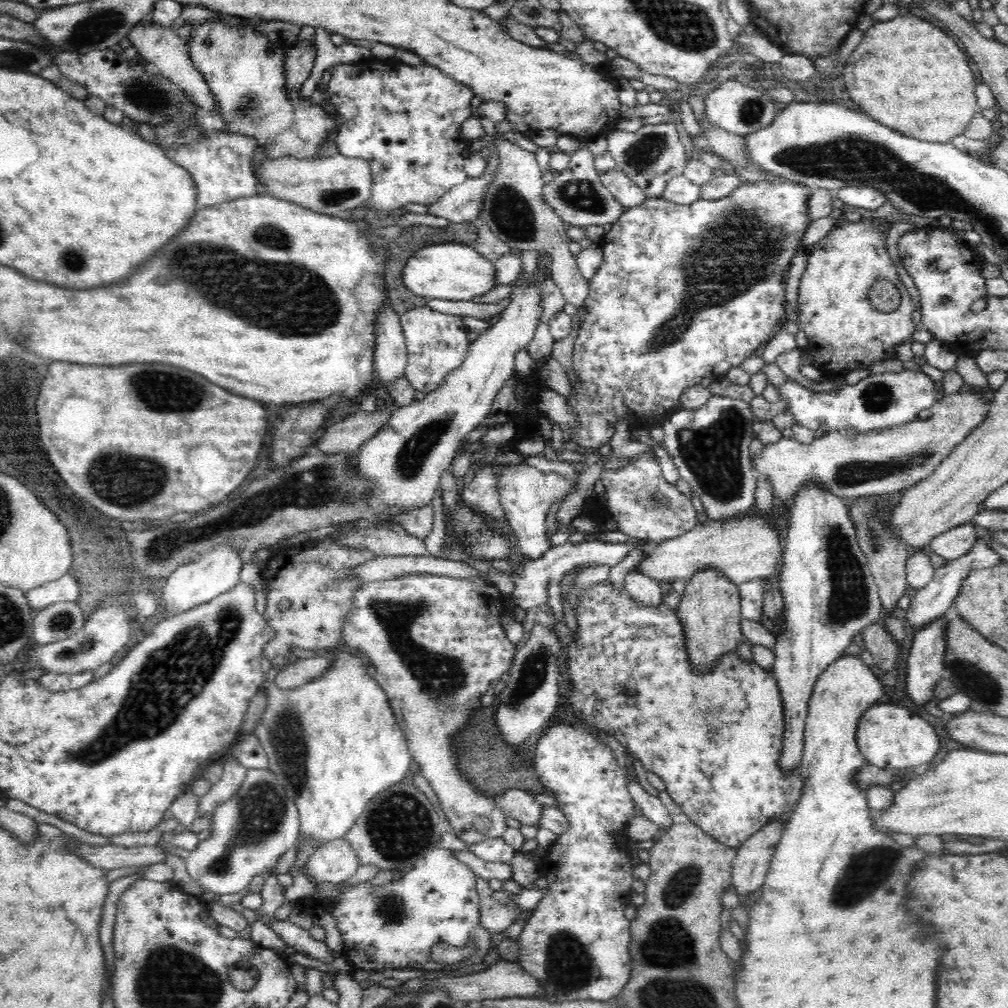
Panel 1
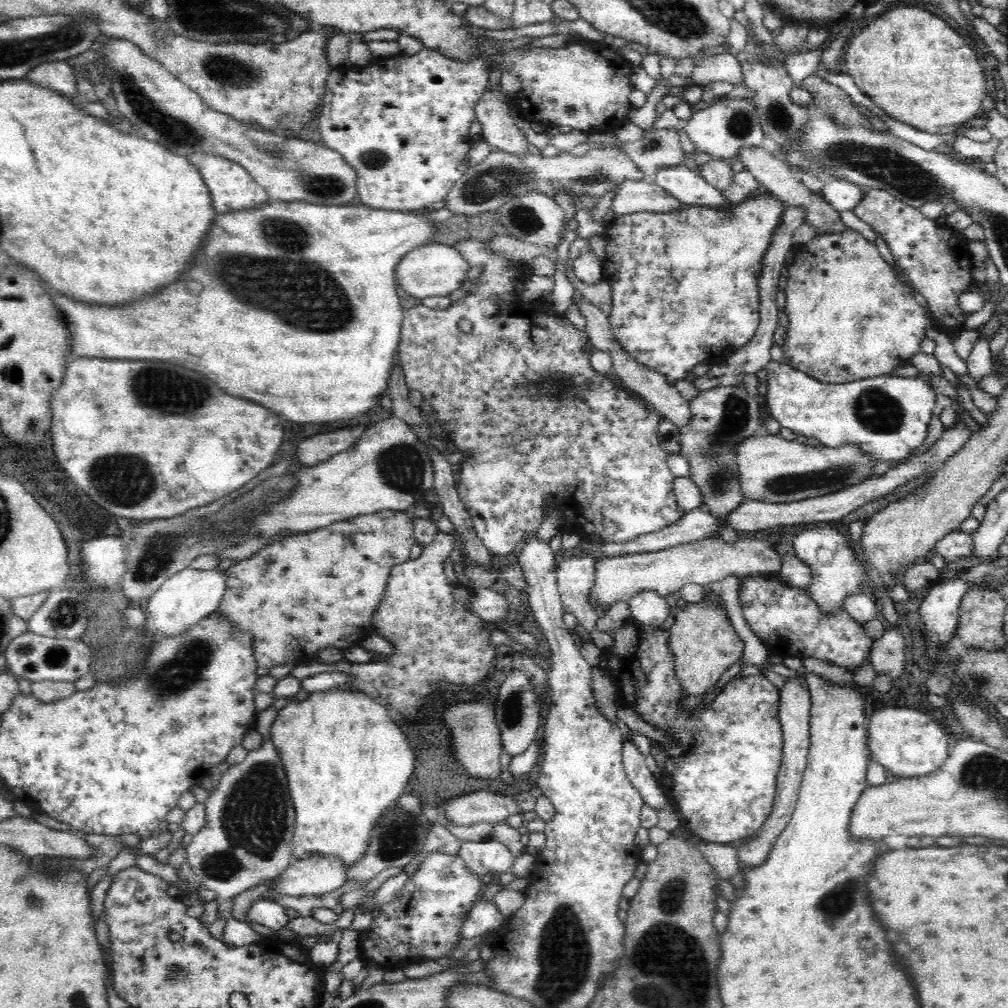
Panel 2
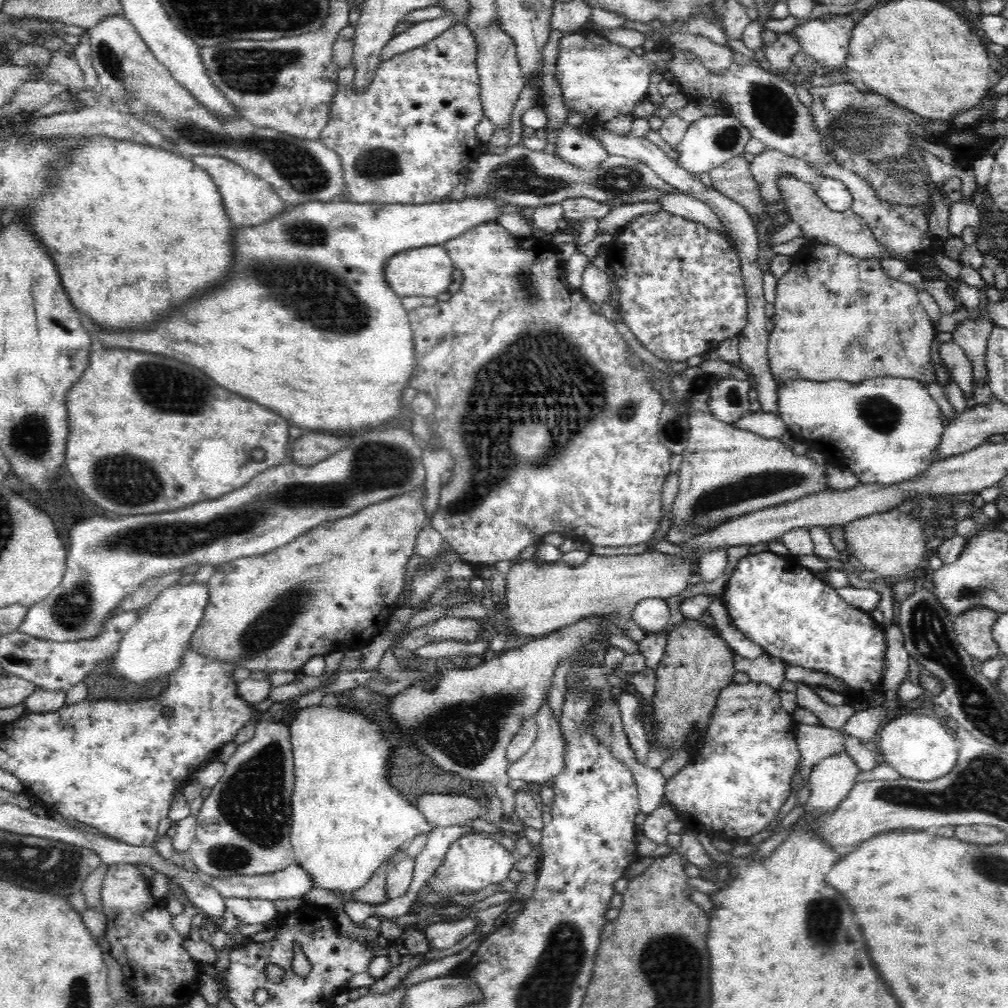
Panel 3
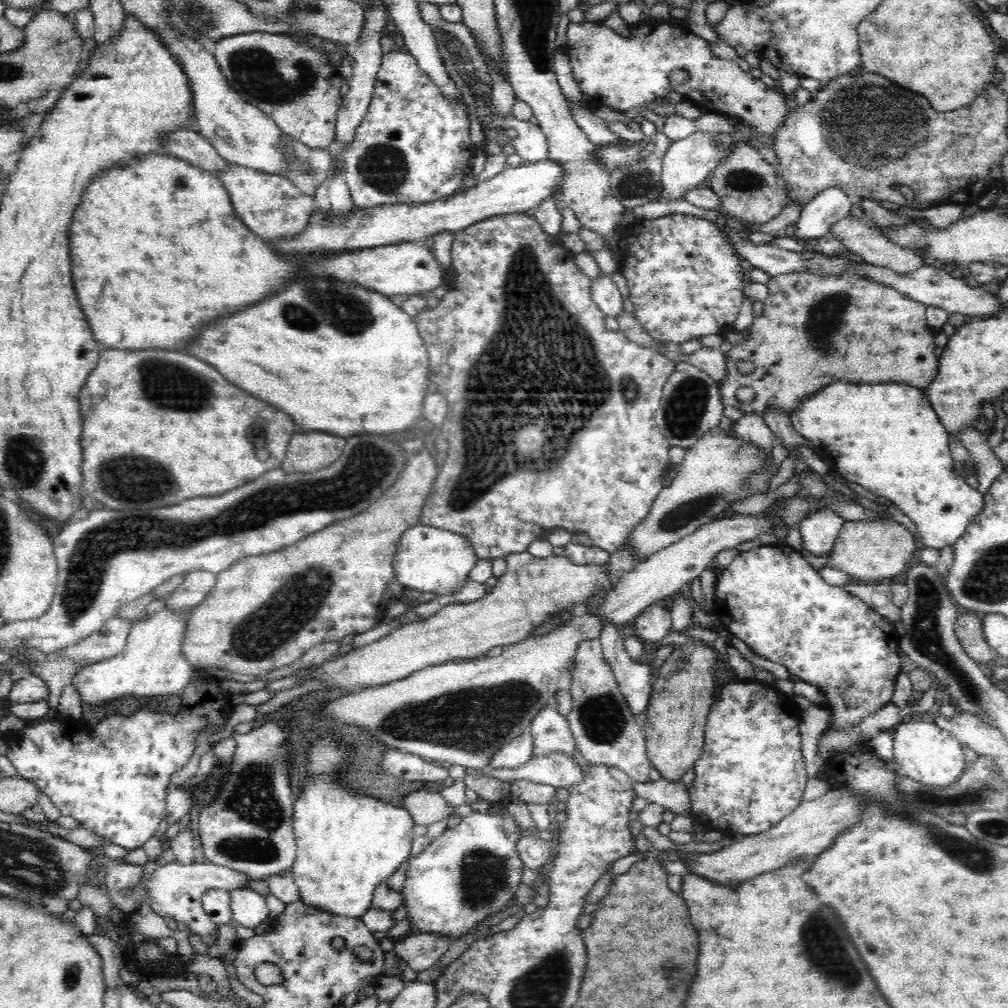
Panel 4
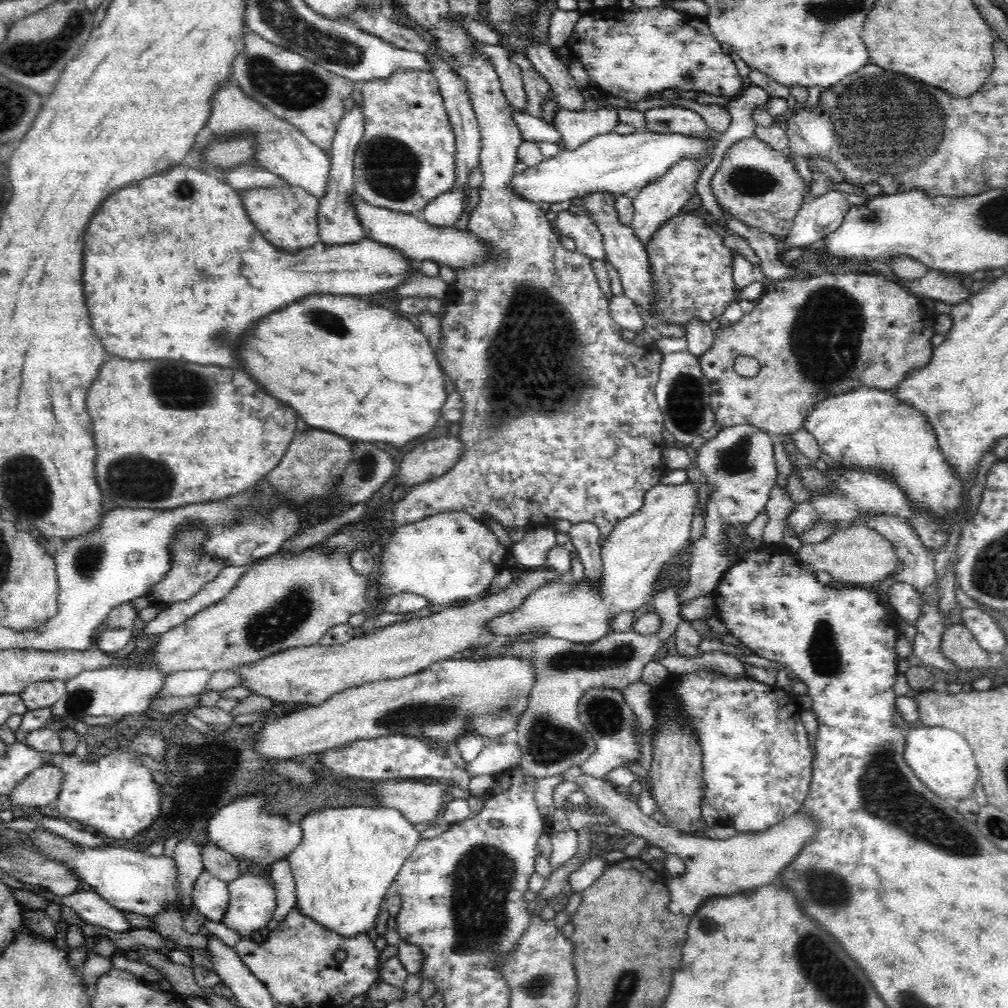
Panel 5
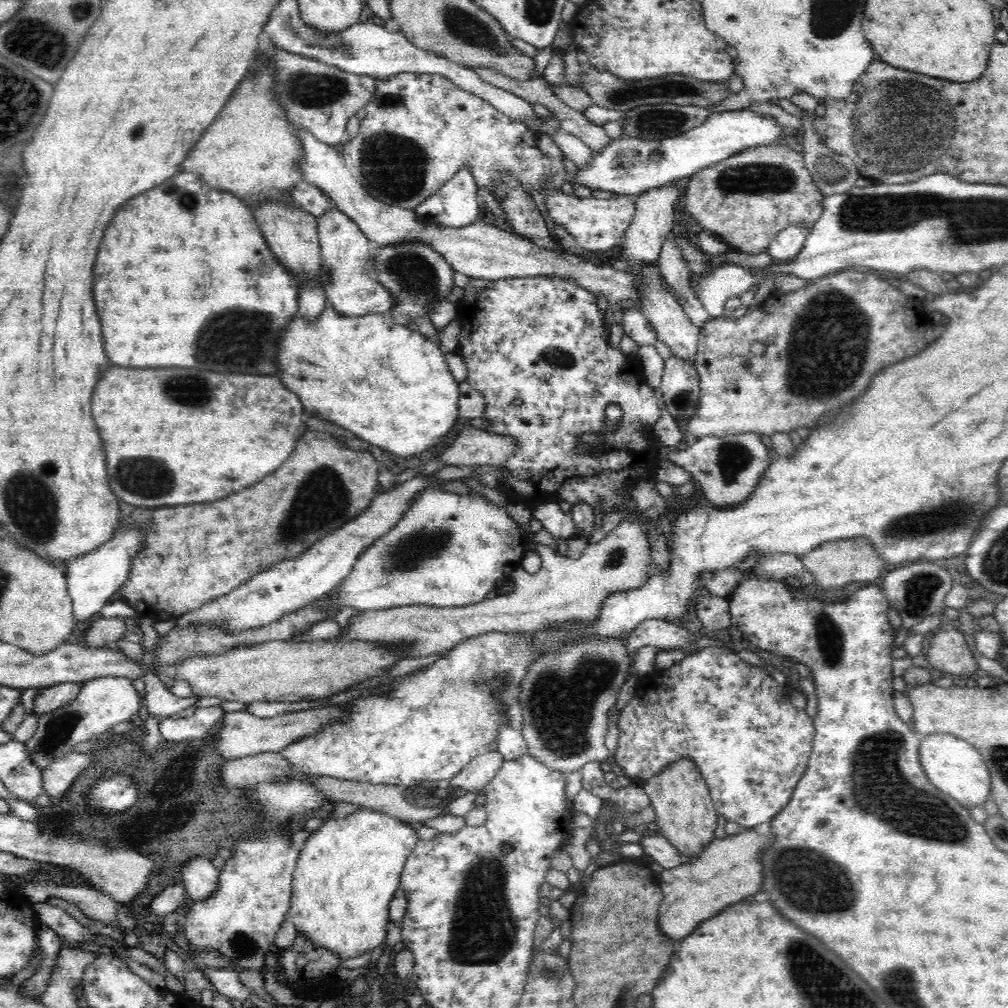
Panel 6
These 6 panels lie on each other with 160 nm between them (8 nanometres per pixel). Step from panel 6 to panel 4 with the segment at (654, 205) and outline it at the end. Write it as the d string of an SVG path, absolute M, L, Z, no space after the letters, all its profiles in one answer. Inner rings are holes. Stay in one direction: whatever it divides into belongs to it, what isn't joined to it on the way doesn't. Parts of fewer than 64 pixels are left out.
M696 132L682 140L673 141L670 148L664 154L661 163L662 188L660 196L655 198L656 202L670 202L670 200L684 199L684 192L696 187L706 185L706 181L736 144L730 132L724 134L710 134L709 132Z

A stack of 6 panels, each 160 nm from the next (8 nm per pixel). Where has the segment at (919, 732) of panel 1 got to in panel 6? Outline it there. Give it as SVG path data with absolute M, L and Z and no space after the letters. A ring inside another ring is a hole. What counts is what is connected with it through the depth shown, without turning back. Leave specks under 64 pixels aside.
M948 732L929 733L921 739L917 758L920 759L920 764L924 767L924 772L928 775L932 786L952 796L968 810L983 805L990 799L990 792L992 792L990 773L980 751L967 740Z

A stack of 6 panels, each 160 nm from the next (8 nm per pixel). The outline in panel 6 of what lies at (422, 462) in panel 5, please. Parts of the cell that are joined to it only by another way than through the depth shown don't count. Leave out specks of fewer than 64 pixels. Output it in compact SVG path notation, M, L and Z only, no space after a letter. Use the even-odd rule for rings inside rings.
M468 426L460 431L454 444L440 456L444 464L453 467L500 465L516 450L516 443L508 437L488 435Z

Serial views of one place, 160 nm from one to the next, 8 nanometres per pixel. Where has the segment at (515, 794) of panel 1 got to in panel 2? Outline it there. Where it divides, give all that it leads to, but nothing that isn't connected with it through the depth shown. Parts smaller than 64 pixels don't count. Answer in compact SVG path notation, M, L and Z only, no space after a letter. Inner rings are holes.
M476 791L441 804L444 816L456 826L470 826L477 822L496 823L522 810L513 796L498 795L490 791Z

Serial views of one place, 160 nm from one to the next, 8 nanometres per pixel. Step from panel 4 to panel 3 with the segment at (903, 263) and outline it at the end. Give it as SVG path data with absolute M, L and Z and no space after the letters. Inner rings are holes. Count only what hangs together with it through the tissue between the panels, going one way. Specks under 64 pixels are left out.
M781 174L778 189L780 189L782 202L785 203L787 213L791 217L791 220L801 226L803 234L810 240L836 245L838 248L843 249L844 252L851 253L852 256L856 257L889 258L888 248L876 240L876 237L870 232L864 219L854 213L851 208L842 212L830 210L817 195L814 186L790 177L790 174Z

